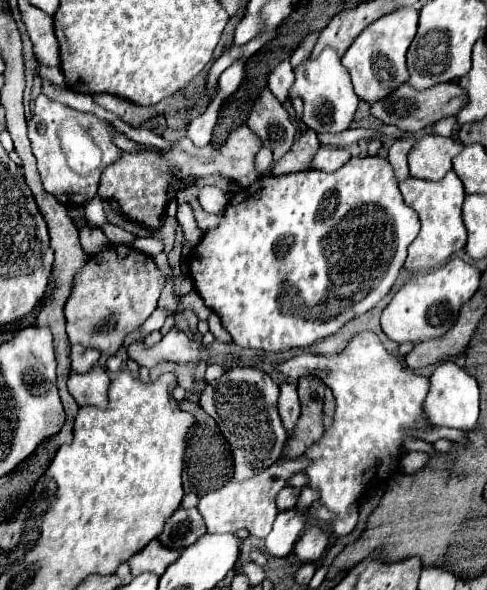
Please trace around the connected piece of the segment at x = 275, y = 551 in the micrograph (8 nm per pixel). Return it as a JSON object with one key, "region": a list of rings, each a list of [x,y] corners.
{"region":[[[297,507],[279,511],[273,523],[271,533],[265,539],[265,551],[273,557],[285,557],[293,551],[297,537],[301,537],[301,529],[309,523],[309,511],[301,513]]]}

